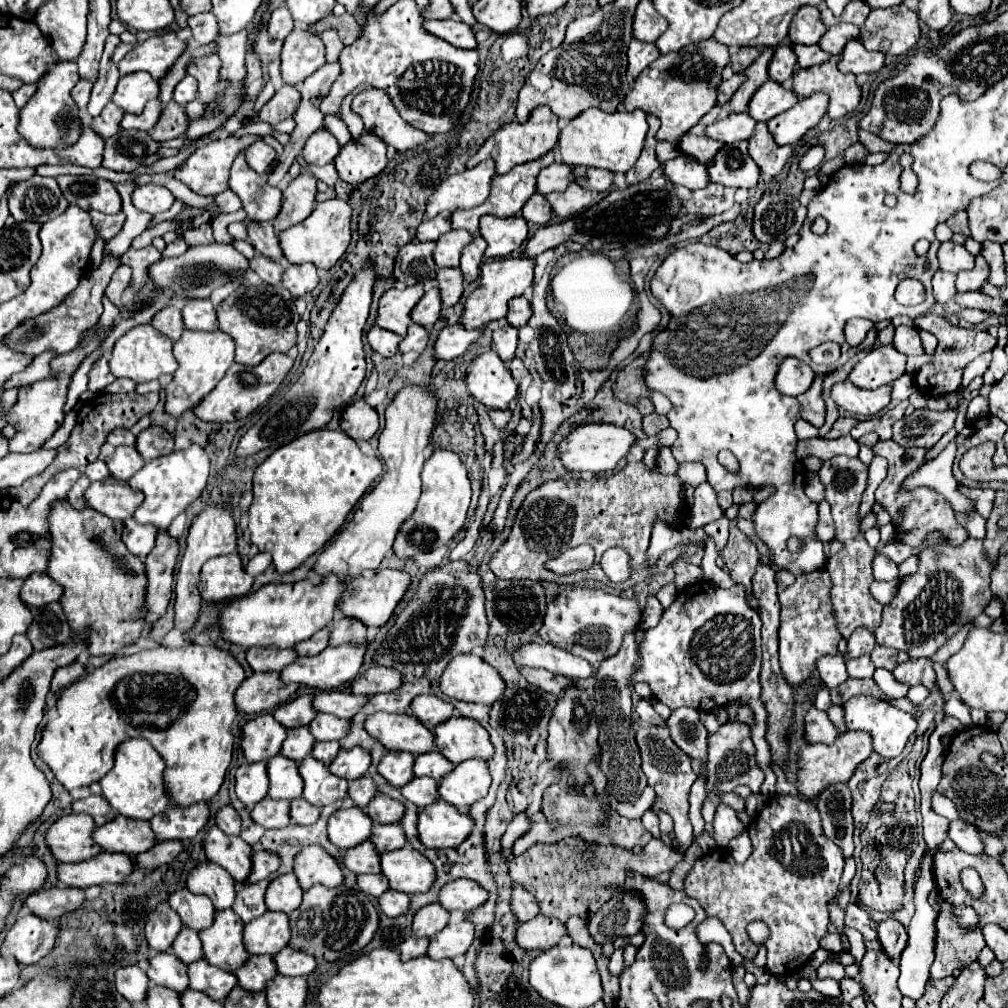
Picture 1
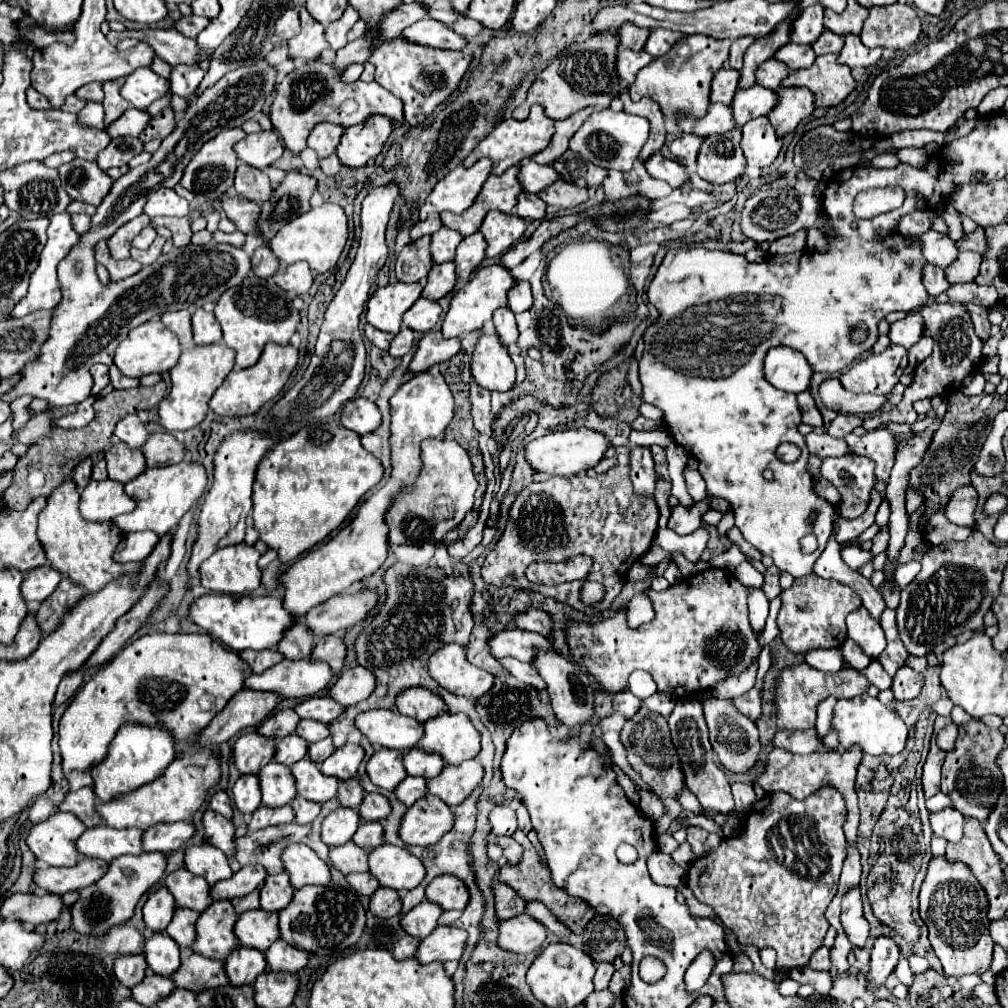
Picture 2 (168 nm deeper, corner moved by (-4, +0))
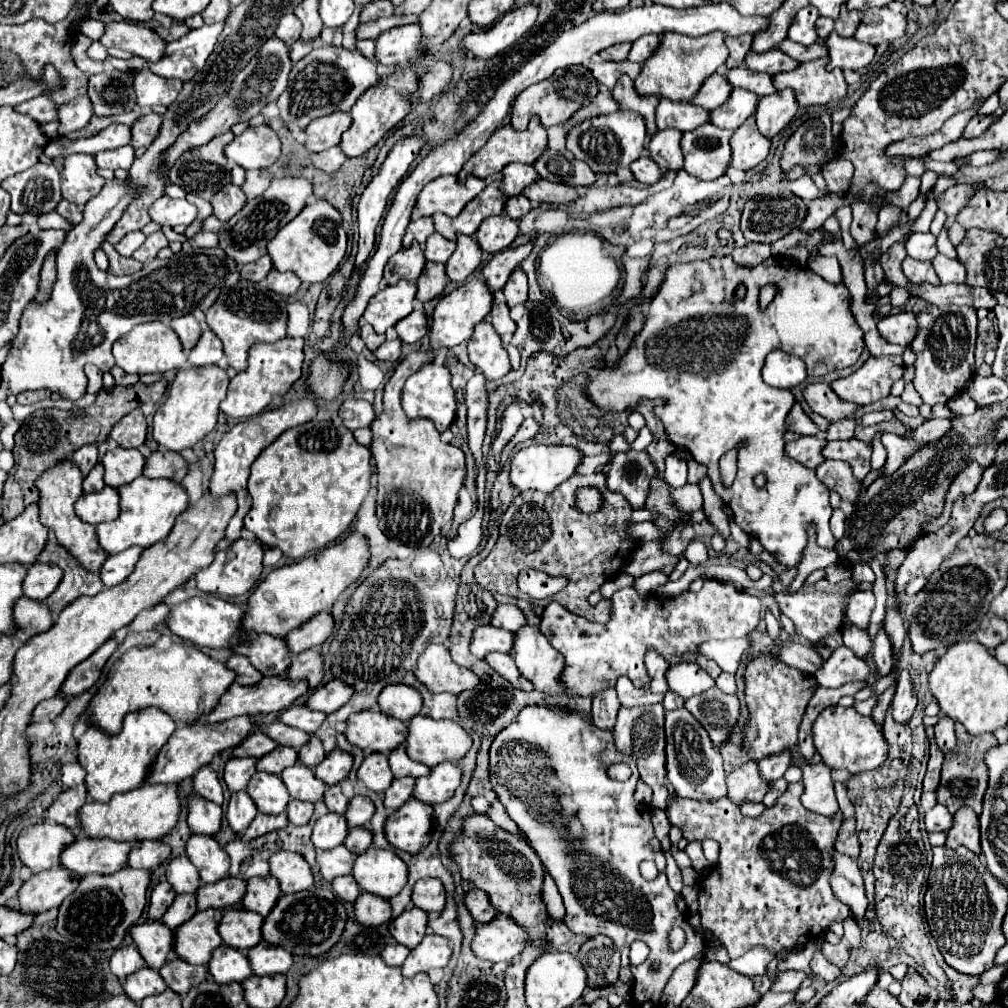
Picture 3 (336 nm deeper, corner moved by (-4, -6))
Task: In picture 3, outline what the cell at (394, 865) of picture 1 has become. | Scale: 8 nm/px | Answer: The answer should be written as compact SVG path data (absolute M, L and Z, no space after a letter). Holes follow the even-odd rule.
M373 847L355 859L353 877L361 891L389 899L405 887L407 865L393 851Z

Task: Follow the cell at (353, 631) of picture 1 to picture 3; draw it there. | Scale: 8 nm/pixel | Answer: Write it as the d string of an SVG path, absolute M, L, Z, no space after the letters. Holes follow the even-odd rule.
M303 651L299 655L295 655L291 659L291 665L289 669L285 671L285 677L289 677L291 681L295 679L305 679L309 683L309 689L317 689L317 685L321 683L323 679L323 659L321 659L321 653L319 651Z

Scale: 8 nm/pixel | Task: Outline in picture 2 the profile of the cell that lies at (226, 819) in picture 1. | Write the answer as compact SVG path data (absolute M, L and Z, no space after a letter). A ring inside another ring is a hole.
M217 791L211 801L209 801L209 807L213 811L217 811L219 815L225 815L227 819L233 819L233 807L231 807L231 799L225 791Z

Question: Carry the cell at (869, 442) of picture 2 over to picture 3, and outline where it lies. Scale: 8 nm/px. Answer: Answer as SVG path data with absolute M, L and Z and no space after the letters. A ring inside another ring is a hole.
M847 439L847 441L827 441L823 449L825 459L839 459L851 465L853 475L863 481L863 477L871 471L869 467L869 457L871 457L871 445L857 441L857 439Z

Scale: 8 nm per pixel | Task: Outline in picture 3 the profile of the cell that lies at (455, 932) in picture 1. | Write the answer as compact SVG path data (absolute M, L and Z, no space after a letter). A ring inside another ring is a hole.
M425 935L421 945L417 945L405 963L401 965L401 971L405 977L413 977L415 973L429 971L433 967L445 967L451 957L451 945L441 935Z

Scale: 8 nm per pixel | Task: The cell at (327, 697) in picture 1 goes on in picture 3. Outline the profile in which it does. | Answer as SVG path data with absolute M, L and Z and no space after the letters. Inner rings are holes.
M291 705L289 709L281 711L277 721L289 725L289 727L295 727L295 729L301 729L301 731L307 731L307 733L315 733L319 729L319 725L323 723L327 715L321 713L321 711L311 711L307 709L305 705Z

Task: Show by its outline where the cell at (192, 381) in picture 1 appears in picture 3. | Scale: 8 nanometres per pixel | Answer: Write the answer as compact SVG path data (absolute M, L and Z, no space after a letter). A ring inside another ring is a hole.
M217 365L209 367L191 367L191 369L179 369L165 401L159 405L155 419L153 419L153 439L169 449L169 451L183 451L193 447L197 441L201 441L205 435L209 435L217 425L219 415L219 403L227 395L229 377L225 371Z

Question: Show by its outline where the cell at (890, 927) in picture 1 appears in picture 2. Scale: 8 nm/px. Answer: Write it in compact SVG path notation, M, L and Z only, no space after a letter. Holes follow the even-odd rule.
M881 935L875 939L873 955L871 955L871 969L867 973L867 981L871 985L883 985L885 979L893 973L897 967L901 955L901 947L887 935Z

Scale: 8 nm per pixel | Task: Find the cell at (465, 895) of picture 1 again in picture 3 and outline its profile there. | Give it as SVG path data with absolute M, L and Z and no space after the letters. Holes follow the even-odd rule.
M421 879L413 885L411 901L427 913L439 913L445 907L445 889L437 879Z

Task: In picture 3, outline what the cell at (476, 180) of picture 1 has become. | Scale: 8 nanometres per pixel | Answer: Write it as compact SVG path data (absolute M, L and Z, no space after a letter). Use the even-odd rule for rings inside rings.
M455 175L437 177L419 193L411 213L411 221L417 221L419 217L429 217L433 213L457 217L461 209L485 189L485 185L487 181L479 177L469 177L463 185L457 181Z

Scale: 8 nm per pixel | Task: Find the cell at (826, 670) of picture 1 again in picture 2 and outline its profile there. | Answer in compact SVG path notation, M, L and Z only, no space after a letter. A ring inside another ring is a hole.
M817 649L817 651L809 651L805 655L805 661L811 667L815 667L815 669L819 669L823 673L831 673L831 675L839 673L841 667L843 667L843 655L841 655L839 649Z

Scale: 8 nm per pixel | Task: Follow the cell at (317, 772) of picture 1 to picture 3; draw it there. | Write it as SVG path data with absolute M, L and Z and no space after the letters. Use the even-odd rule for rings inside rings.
M295 763L289 769L285 769L281 773L281 779L283 779L289 795L299 801L309 801L309 803L321 801L327 791L327 785L321 783L315 777L315 773L301 763Z

